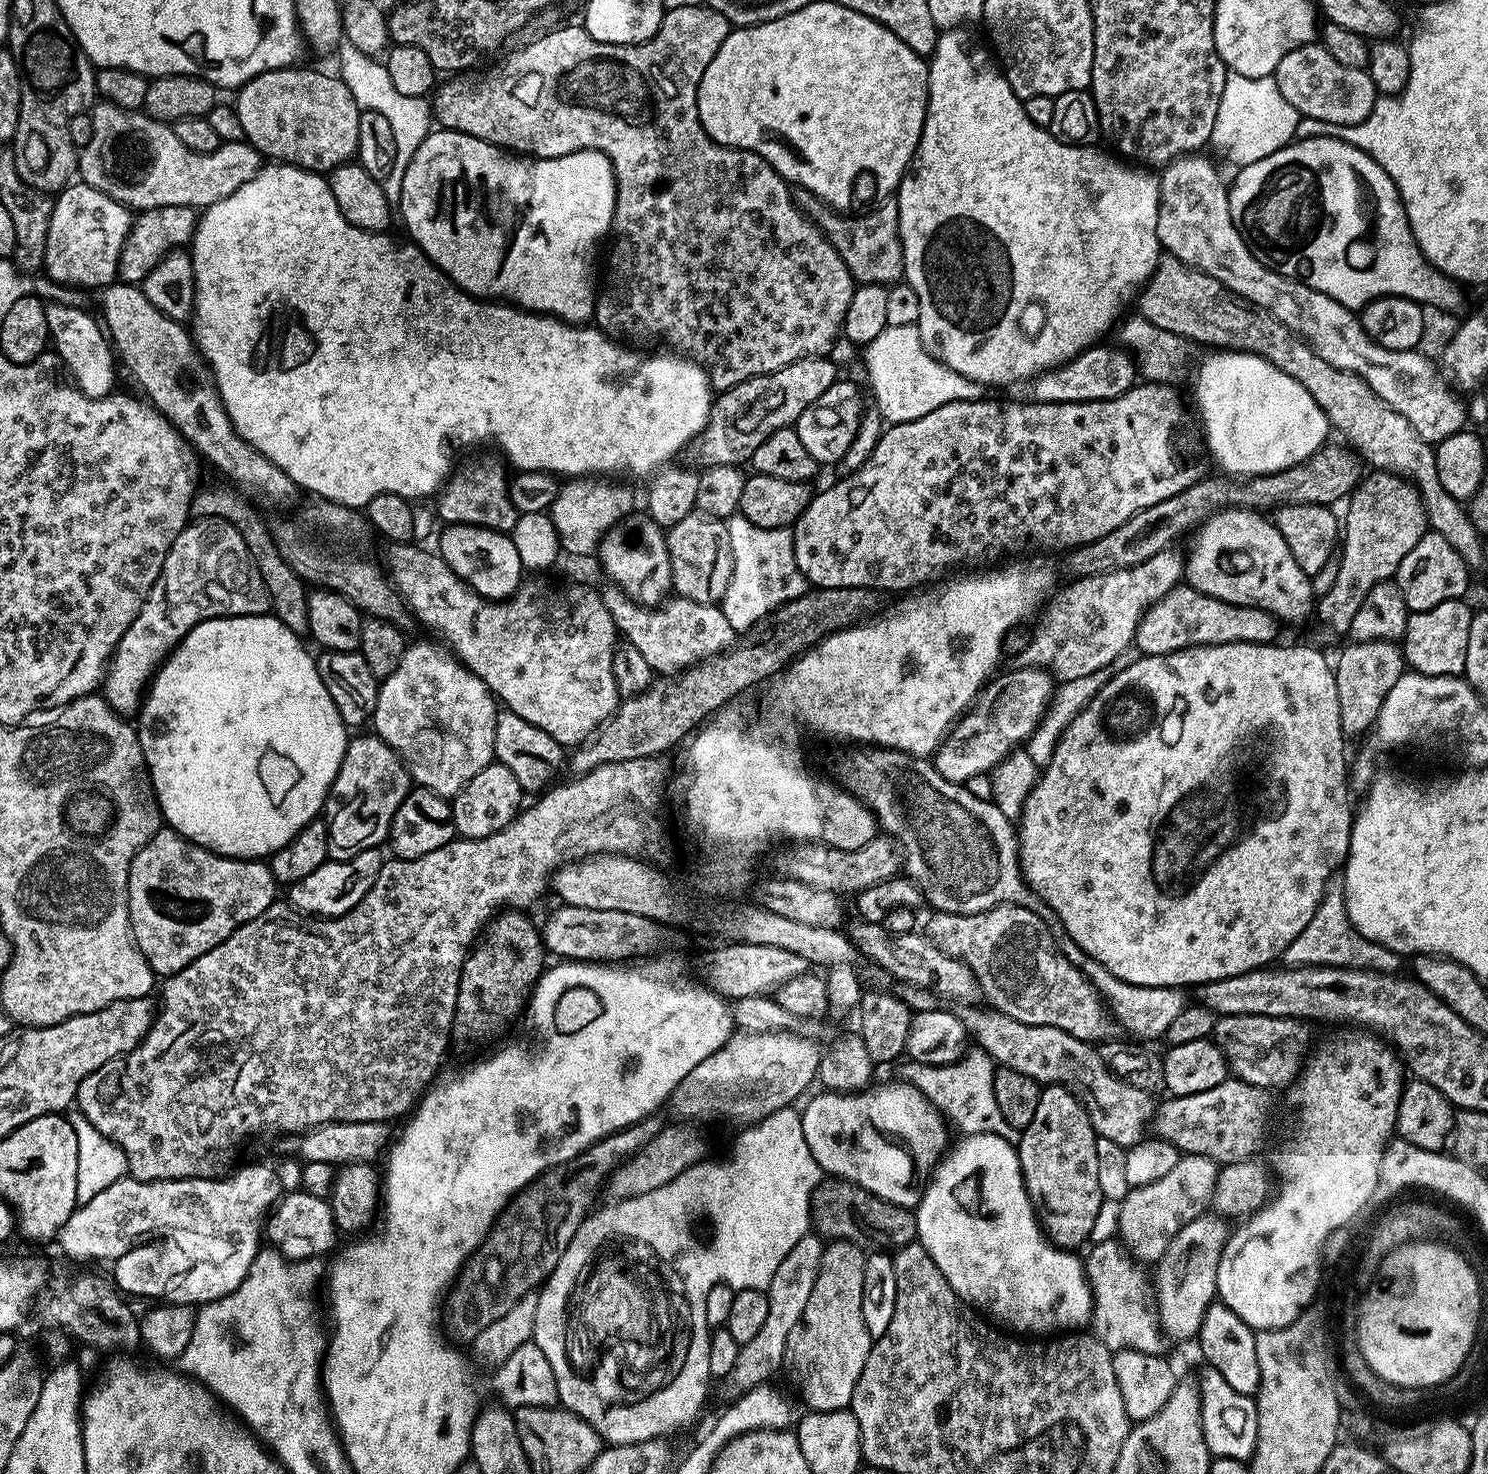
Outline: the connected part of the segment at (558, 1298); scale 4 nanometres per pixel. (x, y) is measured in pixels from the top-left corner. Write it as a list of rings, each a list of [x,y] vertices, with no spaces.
[[[588,1240],[588,1244],[569,1244],[558,1266],[554,1266],[552,1273],[539,1285],[531,1339],[531,1343],[542,1352],[546,1362],[550,1364],[550,1370],[553,1371],[557,1401],[575,1416],[592,1425],[595,1432],[600,1429],[602,1422],[612,1420],[612,1407],[594,1398],[593,1392],[589,1391],[585,1383],[581,1383],[580,1375],[570,1371],[568,1364],[564,1364],[564,1331],[570,1327],[568,1323],[570,1310],[564,1305],[564,1299],[573,1296],[572,1291],[578,1278],[585,1275],[584,1267],[587,1266],[588,1259],[596,1256],[597,1252],[598,1249],[592,1245],[592,1240]]]

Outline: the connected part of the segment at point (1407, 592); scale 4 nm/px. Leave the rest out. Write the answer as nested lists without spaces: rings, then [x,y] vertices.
[[[1431,530],[1424,533],[1424,537],[1402,558],[1402,562],[1396,567],[1395,581],[1402,590],[1402,598],[1406,602],[1409,613],[1422,610],[1434,610],[1438,602],[1450,602],[1467,597],[1468,575],[1470,569],[1468,563],[1442,538],[1442,534]]]

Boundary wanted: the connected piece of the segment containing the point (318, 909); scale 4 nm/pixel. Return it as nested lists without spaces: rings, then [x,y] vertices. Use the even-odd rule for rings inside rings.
[[[367,848],[357,856],[351,856],[349,860],[329,859],[322,866],[318,866],[314,874],[302,878],[302,882],[287,889],[287,903],[308,918],[331,918],[346,914],[358,902],[362,902],[370,886],[374,886],[385,862],[385,857],[380,854],[380,848]]]

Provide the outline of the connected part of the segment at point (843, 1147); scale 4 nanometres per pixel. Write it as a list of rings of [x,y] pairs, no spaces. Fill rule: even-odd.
[[[878,1084],[869,1086],[862,1092],[824,1090],[819,1093],[821,1096],[814,1097],[808,1104],[808,1116],[806,1112],[806,1146],[810,1146],[810,1154],[814,1154],[825,1173],[848,1180],[884,1200],[895,1201],[898,1198],[901,1208],[912,1210],[920,1202],[922,1181],[932,1172],[936,1162],[949,1147],[950,1128],[936,1107],[929,1104],[913,1084]],[[888,1136],[900,1136],[900,1144]]]

